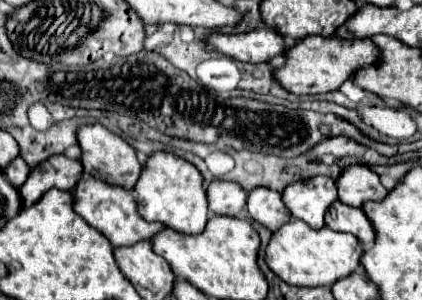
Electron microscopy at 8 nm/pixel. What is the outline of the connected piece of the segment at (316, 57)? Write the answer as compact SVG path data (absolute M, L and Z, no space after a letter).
M308 35L284 51L284 65L274 69L274 79L294 95L318 95L338 89L356 69L378 59L378 49L370 39L338 39Z

